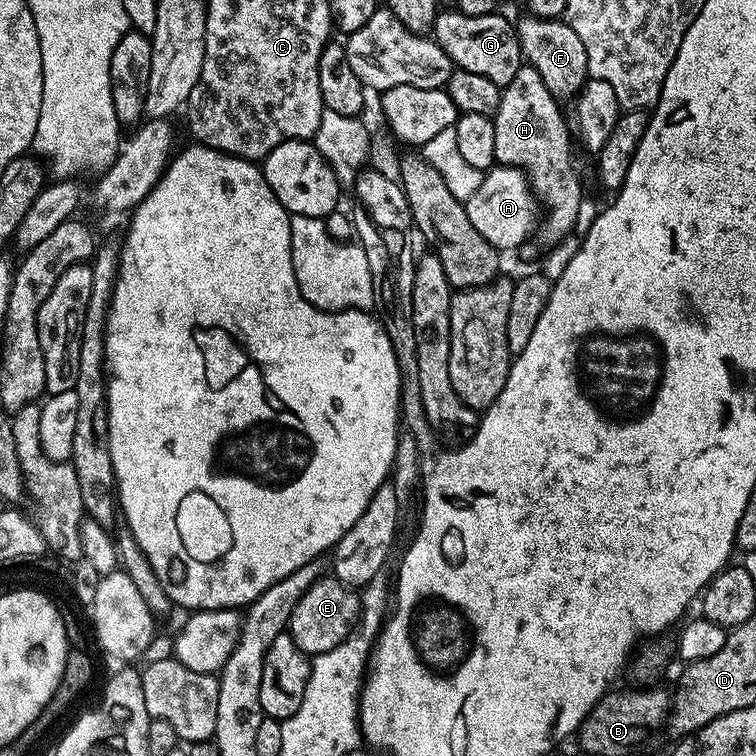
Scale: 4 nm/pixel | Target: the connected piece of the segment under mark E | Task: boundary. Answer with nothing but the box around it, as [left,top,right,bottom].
[286,574,361,657]

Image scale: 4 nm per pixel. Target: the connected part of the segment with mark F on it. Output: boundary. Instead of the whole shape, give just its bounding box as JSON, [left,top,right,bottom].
[514,14,588,98]

